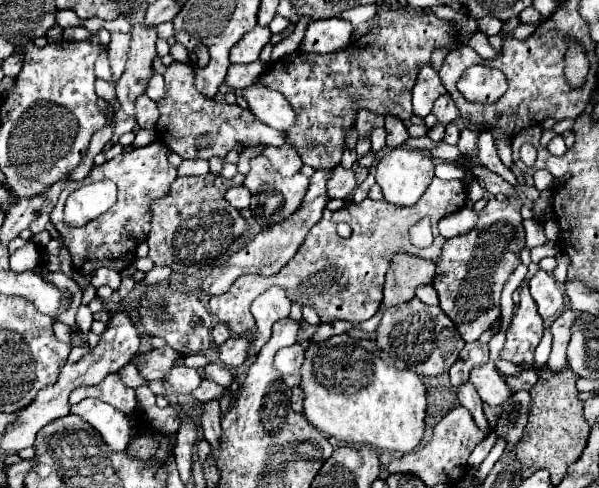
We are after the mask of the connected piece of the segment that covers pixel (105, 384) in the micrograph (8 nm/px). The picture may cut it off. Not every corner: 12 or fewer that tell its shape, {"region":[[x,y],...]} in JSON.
{"region":[[110,373],[94,387],[76,389],[74,397],[94,397],[126,415],[136,411],[134,389],[118,373]]}

